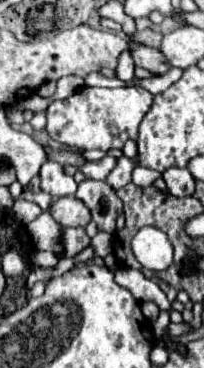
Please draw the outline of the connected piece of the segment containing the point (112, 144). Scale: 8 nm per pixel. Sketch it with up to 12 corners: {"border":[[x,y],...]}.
{"border":[[144,87],[52,101],[46,131],[72,149],[122,149],[152,107]]}

